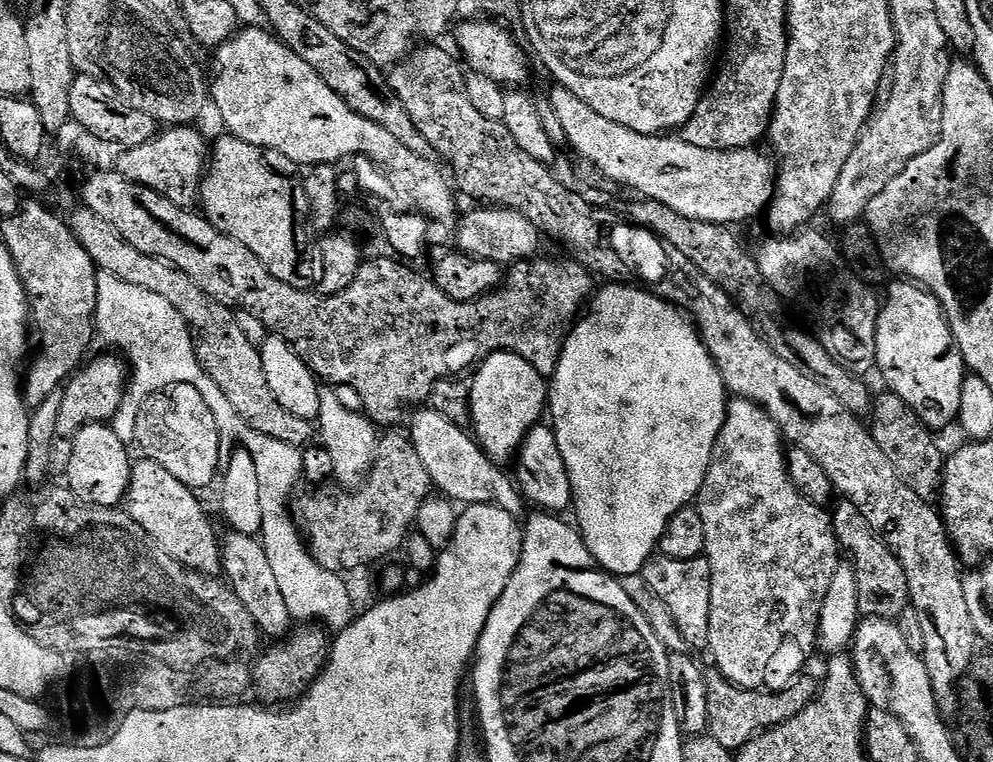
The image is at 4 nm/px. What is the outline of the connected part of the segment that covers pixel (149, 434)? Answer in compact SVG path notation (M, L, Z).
M174 385L164 392L154 394L144 402L141 413L138 414L136 444L144 451L141 453L147 459L158 462L158 466L170 470L170 474L174 474L174 478L178 478L178 482L182 482L187 488L201 490L200 488L211 486L216 471L219 473L222 468L220 443L222 443L222 437L218 430L218 422L214 422L214 415L206 406L205 399L192 385Z

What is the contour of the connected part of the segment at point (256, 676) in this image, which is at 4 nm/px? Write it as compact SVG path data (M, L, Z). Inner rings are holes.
M304 622L293 627L281 644L268 648L252 668L255 699L264 706L288 706L303 698L308 688L320 677L330 655L330 637L319 623Z

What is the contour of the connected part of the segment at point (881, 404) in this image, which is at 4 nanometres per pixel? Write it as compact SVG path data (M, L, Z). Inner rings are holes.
M885 391L873 401L870 414L872 437L893 463L898 476L920 498L928 503L935 503L942 494L944 486L945 453L942 454L931 429L925 426L916 412L902 398L893 392Z

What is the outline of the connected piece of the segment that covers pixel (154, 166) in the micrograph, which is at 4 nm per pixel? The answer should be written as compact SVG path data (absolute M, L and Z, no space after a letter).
M168 126L157 131L142 146L125 148L114 164L127 180L146 186L158 194L168 196L180 208L192 208L197 203L200 181L210 160L210 144L196 126Z

